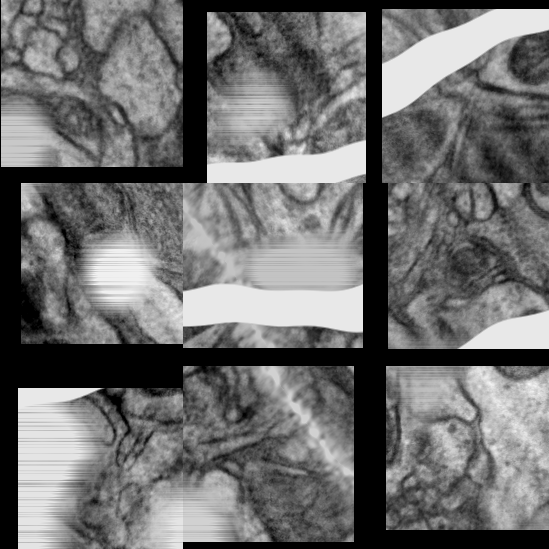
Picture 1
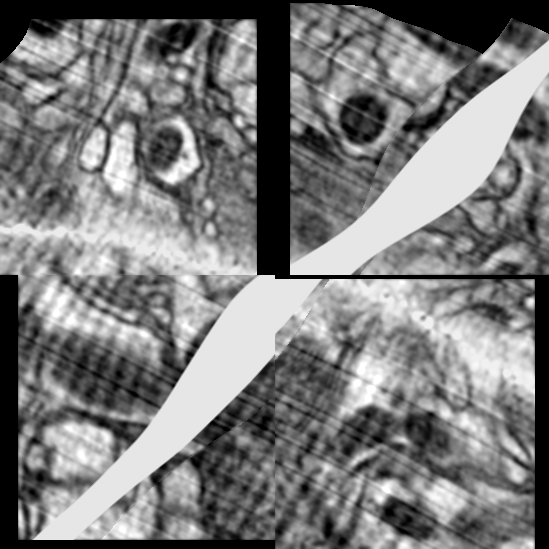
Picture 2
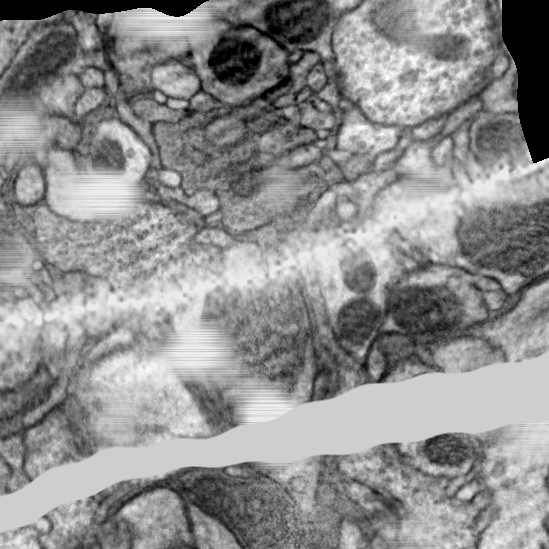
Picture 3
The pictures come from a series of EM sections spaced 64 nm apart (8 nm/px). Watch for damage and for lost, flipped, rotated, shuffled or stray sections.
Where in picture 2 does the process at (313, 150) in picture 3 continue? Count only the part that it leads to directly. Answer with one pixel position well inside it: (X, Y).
(436, 242)

